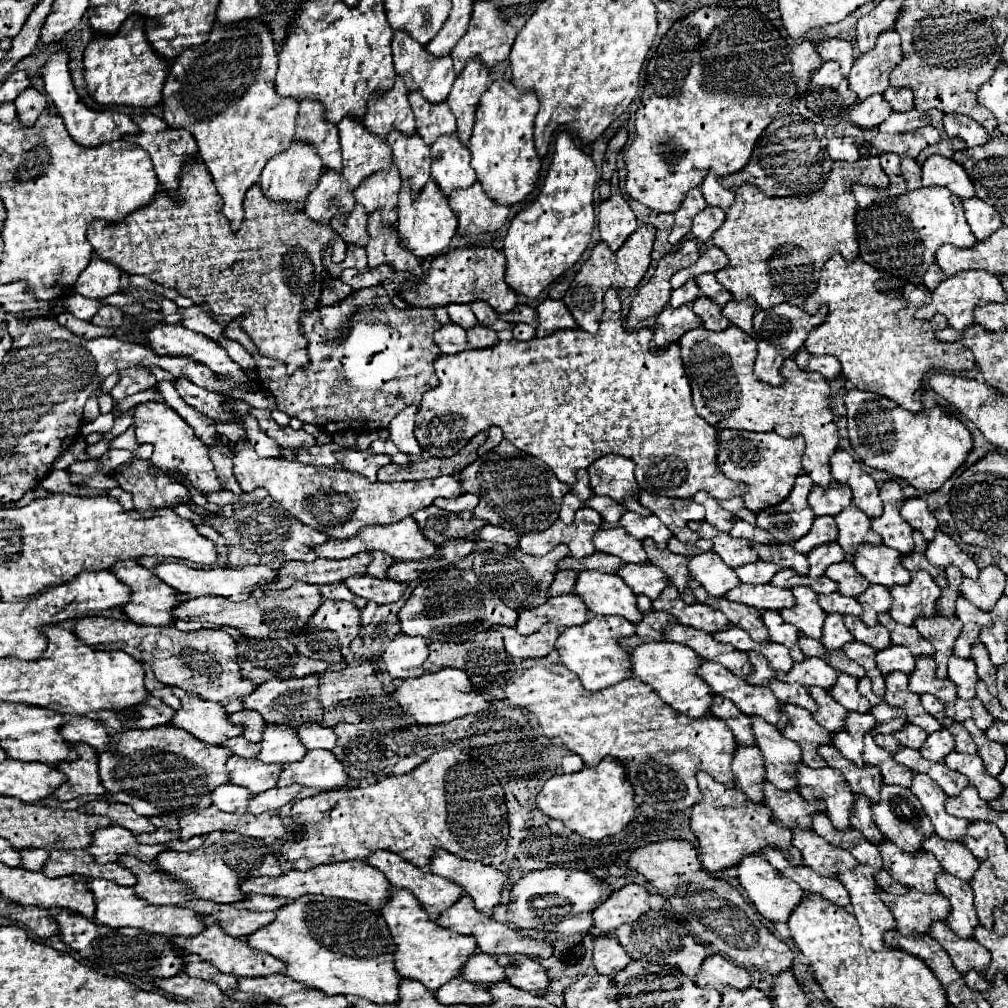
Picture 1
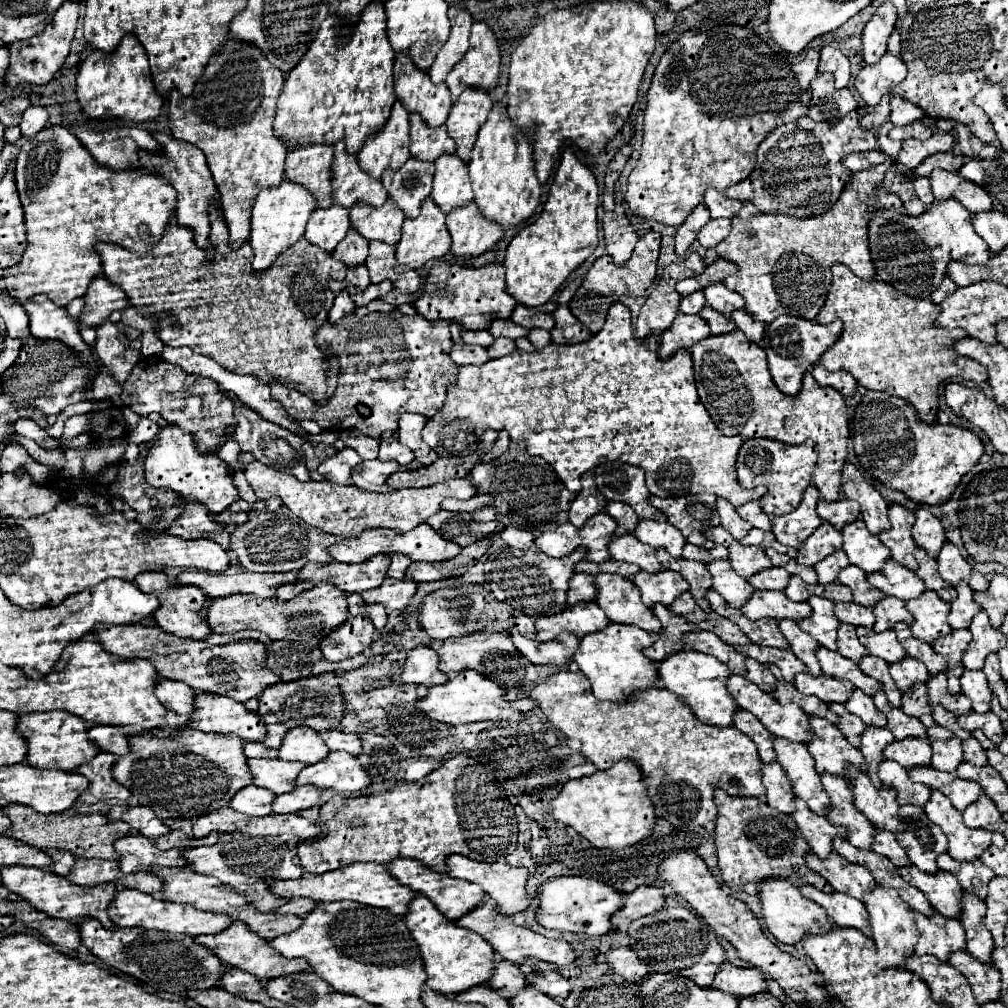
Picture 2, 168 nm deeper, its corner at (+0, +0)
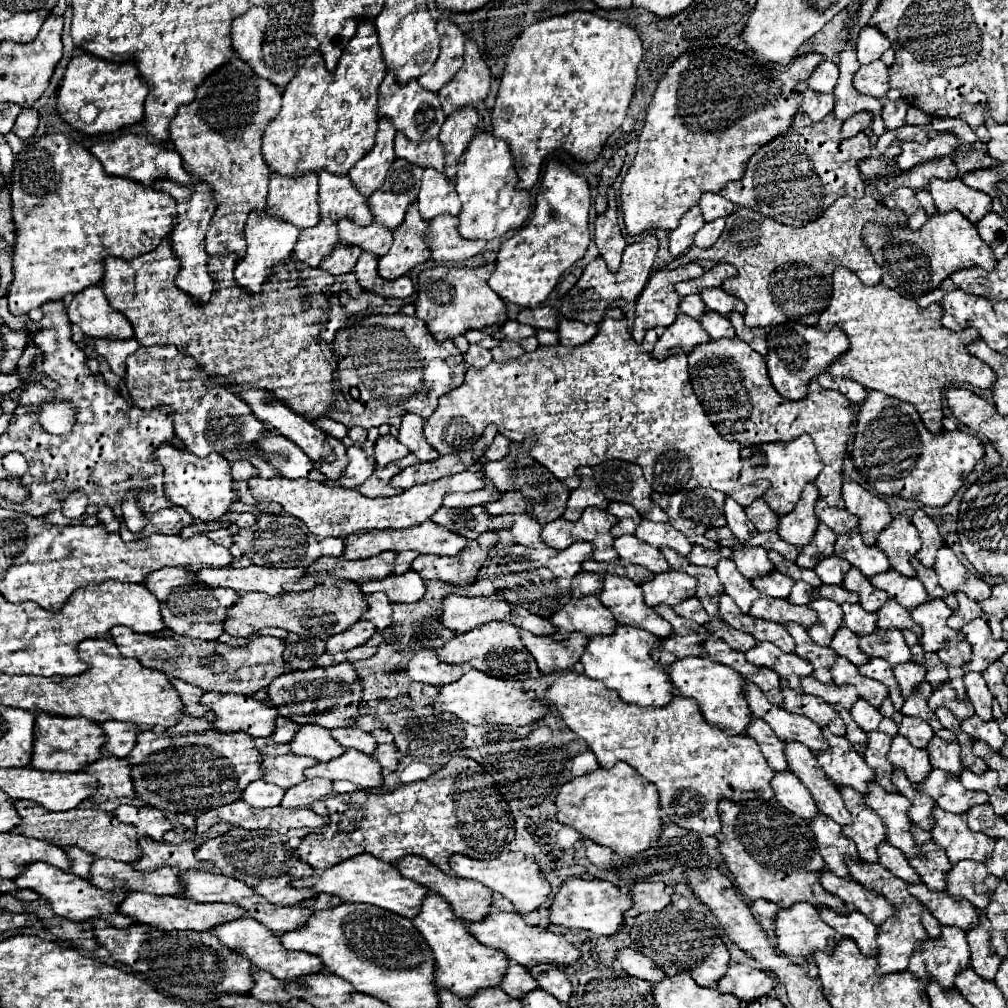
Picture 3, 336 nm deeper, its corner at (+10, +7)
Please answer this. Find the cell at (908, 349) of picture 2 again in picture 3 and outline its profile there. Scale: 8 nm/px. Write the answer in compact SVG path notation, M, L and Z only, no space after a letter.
M842 266L836 268L832 280L834 280L834 294L832 294L826 314L822 314L818 320L818 328L828 332L832 326L838 326L840 330L844 330L844 334L848 334L848 340L850 340L848 354L842 354L830 366L828 372L832 376L850 378L850 380L862 384L866 390L878 390L892 398L912 404L932 434L940 434L944 430L944 426L942 426L942 418L944 418L942 390L944 388L948 388L950 384L956 384L956 382L970 382L978 388L994 386L996 372L990 370L988 364L984 364L982 360L978 360L976 356L972 356L966 350L966 346L970 342L980 340L980 332L974 328L968 328L962 332L952 332L952 330L944 328L940 322L940 318L944 316L944 308L940 304L930 304L926 310L922 310L922 308L918 308L916 300L894 294L892 288L886 288L882 284L864 286L860 282L860 278L856 274L852 274L852 270L842 268Z

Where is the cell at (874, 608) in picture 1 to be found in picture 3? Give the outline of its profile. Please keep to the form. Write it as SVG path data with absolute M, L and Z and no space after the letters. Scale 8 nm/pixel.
M890 598L878 612L878 628L882 630L912 630L920 636L920 626L912 620L910 612L904 610L894 598Z

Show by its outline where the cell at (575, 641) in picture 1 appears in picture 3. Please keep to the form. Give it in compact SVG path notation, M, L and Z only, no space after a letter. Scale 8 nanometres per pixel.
M618 626L614 634L590 638L584 654L584 674L592 680L602 680L608 688L616 690L624 702L640 706L668 706L674 698L674 686L668 670L652 660L652 650L660 648L660 638L640 628Z

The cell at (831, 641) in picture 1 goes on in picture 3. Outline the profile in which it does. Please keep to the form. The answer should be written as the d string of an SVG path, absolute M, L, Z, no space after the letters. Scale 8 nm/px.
M842 626L842 628L836 632L830 648L832 648L836 654L848 658L848 660L850 660L852 664L856 664L856 666L866 664L866 662L870 660L870 658L860 650L860 646L858 646L858 636L856 636L852 630L848 630L846 626Z

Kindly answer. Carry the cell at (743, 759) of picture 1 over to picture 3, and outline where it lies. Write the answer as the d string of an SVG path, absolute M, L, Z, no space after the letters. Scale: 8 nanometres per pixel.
M776 772L776 778L772 780L772 788L776 792L776 800L786 810L794 812L796 816L810 822L810 818L814 818L818 814L812 794L792 772Z

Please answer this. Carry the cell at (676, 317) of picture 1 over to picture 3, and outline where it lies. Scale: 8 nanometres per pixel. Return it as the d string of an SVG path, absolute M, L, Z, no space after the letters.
M678 314L676 322L668 326L664 334L658 338L654 356L660 360L660 358L668 358L678 352L690 354L698 344L706 344L706 342L710 342L710 338L702 330L700 322L686 314Z

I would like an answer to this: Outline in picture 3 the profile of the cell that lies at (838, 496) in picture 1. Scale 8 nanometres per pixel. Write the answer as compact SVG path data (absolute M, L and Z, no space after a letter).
M824 500L816 502L816 516L818 516L820 522L828 524L836 534L850 532L850 530L854 530L858 526L858 518L848 514L848 510L844 510L844 508L830 508Z

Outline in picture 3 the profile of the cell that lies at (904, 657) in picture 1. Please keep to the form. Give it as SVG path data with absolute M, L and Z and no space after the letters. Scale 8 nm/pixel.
M906 662L904 666L896 666L894 668L894 674L896 674L896 680L900 684L900 690L902 690L902 696L910 696L914 692L914 688L924 682L924 676L926 676L926 670L924 666L916 664L916 662Z

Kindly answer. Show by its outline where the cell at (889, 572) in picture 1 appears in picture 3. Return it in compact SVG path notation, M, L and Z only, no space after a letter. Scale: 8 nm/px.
M888 570L888 574L878 574L876 578L870 578L870 582L878 590L888 592L906 610L914 610L930 600L918 578L904 578L902 574L896 574L896 570Z

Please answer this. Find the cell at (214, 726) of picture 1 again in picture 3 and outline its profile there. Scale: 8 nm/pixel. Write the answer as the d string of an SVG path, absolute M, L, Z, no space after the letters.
M206 692L202 704L216 714L214 728L220 732L248 732L254 738L266 738L274 734L276 718L280 716L276 706L268 700L260 702L250 696Z

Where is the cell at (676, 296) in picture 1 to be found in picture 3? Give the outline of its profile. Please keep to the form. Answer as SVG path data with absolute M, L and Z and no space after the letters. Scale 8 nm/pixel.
M692 294L692 296L682 298L680 310L682 310L684 314L688 314L688 316L692 316L692 318L698 320L698 318L706 312L706 306L704 306L704 302L702 302L702 298L700 298L698 294Z

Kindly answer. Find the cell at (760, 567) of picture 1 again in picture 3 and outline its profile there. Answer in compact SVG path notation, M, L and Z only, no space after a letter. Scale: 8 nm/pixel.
M772 572L768 574L768 578L758 578L756 582L752 582L756 590L760 590L762 596L772 596L772 598L788 598L792 586L794 586L794 580L780 574L780 572Z

